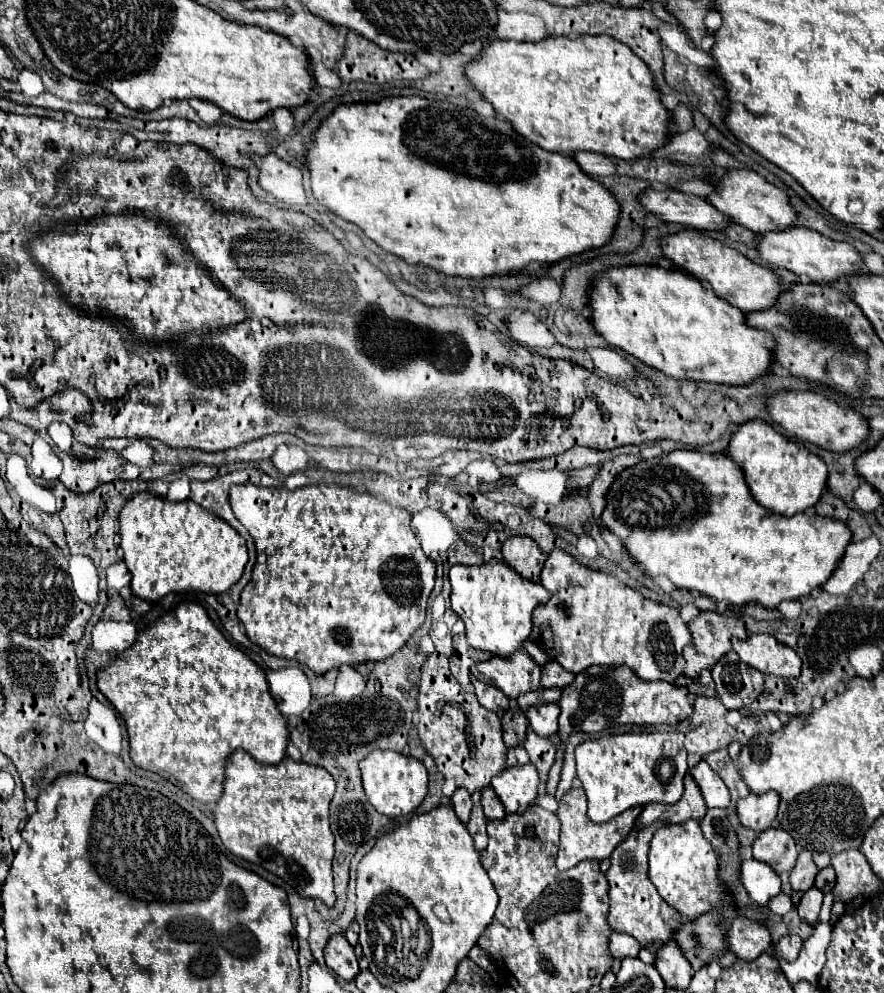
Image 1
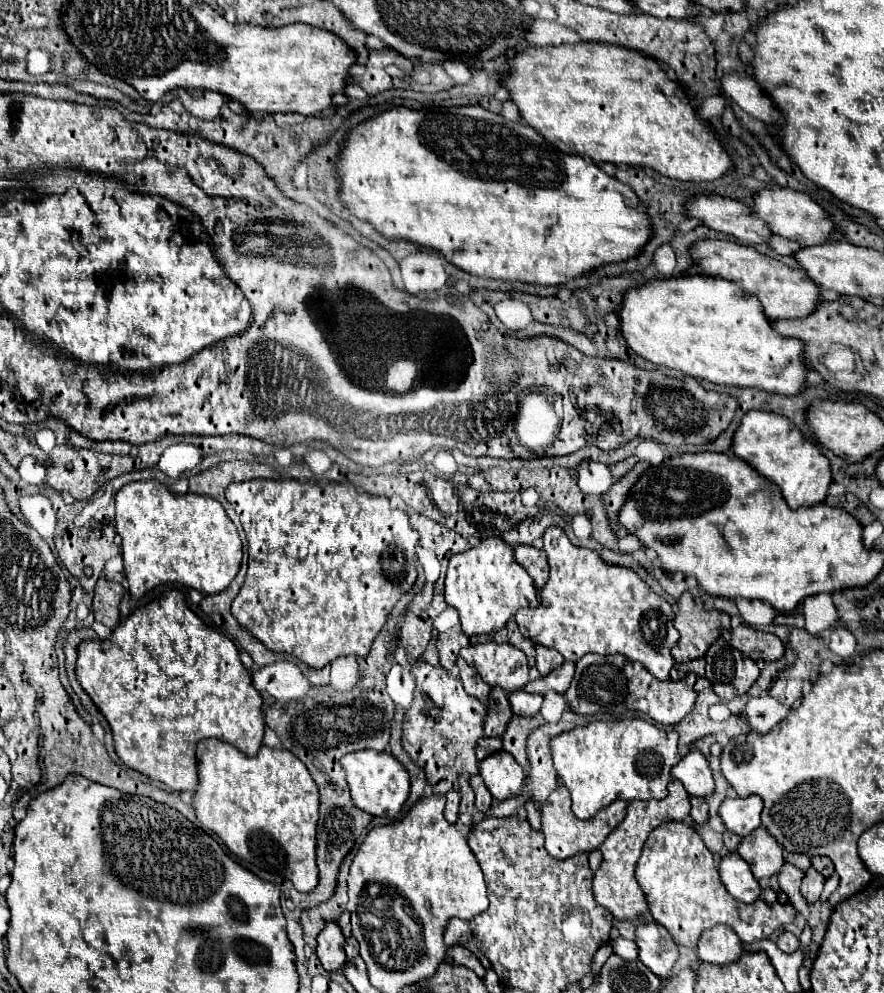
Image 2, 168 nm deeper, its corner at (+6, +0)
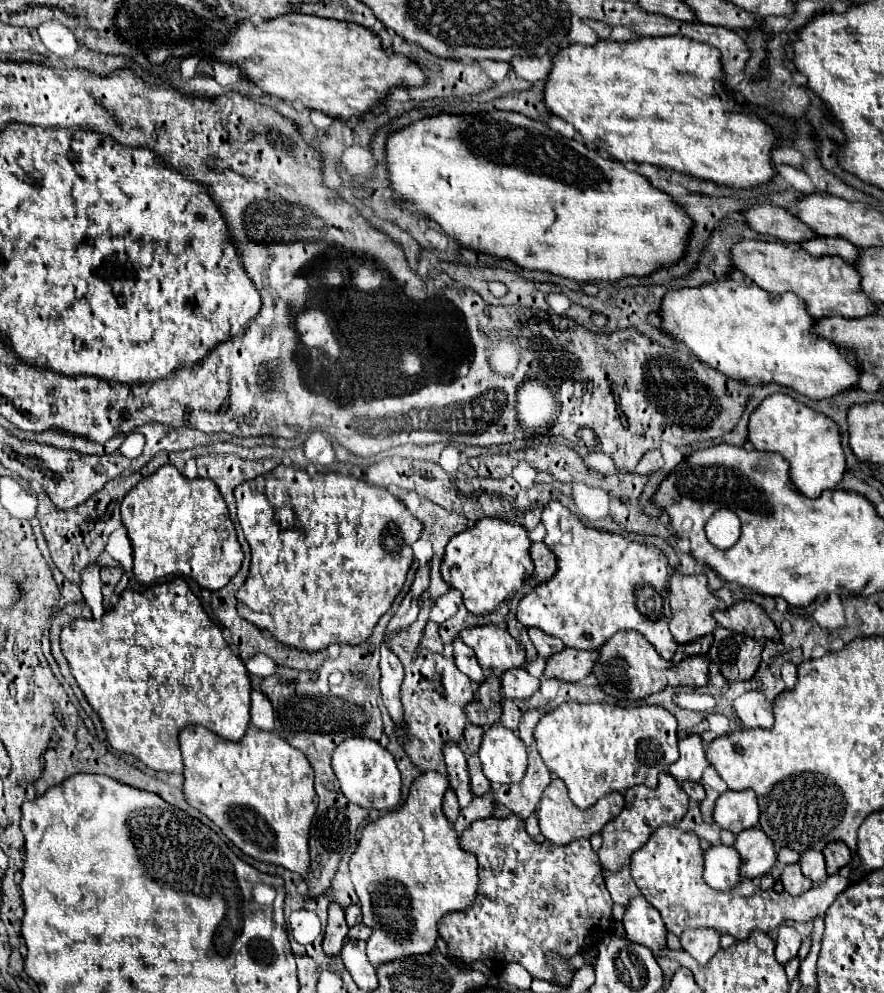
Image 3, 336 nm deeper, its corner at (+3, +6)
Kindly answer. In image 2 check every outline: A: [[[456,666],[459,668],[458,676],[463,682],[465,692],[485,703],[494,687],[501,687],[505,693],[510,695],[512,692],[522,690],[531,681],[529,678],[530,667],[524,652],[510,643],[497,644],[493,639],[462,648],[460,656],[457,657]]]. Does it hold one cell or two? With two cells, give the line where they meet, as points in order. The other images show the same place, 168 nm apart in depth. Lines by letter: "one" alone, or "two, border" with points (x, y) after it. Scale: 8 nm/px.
A: two, border (460, 654), (462, 659), (491, 688)

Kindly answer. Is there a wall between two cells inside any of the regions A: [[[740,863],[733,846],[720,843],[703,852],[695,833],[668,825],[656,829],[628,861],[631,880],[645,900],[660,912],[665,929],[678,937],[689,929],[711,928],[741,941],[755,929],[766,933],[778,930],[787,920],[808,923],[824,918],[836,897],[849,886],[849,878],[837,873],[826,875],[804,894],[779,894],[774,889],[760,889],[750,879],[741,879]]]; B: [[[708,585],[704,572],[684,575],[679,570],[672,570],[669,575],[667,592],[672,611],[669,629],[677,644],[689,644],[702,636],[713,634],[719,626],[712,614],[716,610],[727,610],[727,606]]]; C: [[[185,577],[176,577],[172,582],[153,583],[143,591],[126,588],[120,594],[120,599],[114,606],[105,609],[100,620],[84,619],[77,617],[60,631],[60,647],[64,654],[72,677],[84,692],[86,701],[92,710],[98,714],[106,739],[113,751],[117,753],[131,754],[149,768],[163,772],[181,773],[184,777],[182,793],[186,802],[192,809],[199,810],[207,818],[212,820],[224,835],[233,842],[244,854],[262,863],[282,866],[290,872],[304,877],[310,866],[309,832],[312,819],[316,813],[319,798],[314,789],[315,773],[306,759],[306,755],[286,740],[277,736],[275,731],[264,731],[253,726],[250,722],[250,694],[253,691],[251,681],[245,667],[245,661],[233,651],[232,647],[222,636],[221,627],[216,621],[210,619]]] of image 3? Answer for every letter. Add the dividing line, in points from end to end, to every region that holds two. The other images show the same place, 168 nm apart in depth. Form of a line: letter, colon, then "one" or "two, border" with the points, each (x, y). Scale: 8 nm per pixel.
A: two, border (703, 852), (702, 877), (710, 887), (720, 891), (729, 890), (741, 879)
B: one
C: two, border (250, 722), (237, 740), (224, 738), (203, 725), (187, 724), (177, 735), (182, 773)

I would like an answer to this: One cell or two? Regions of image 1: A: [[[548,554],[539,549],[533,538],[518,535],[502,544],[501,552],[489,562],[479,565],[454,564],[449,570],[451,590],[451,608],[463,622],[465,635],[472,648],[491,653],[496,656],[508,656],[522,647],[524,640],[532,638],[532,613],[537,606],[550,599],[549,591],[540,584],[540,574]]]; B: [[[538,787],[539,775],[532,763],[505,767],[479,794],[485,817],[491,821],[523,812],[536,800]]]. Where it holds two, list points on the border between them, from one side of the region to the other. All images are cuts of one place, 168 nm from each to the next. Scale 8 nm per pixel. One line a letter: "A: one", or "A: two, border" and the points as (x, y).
A: two, border (498, 555), (524, 577), (539, 583)
B: two, border (490, 785), (498, 799), (506, 813)

